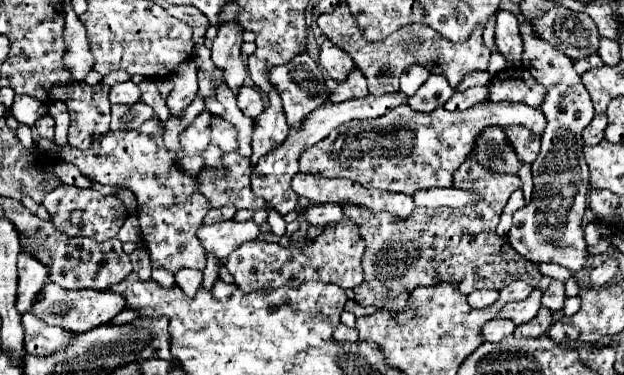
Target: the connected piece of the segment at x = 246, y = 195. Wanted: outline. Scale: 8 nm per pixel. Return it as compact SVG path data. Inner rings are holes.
M237 152L223 154L223 170L217 168L203 168L197 174L199 192L211 202L213 208L235 206L259 210L265 206L249 186L251 178L251 164L249 158L243 158Z

